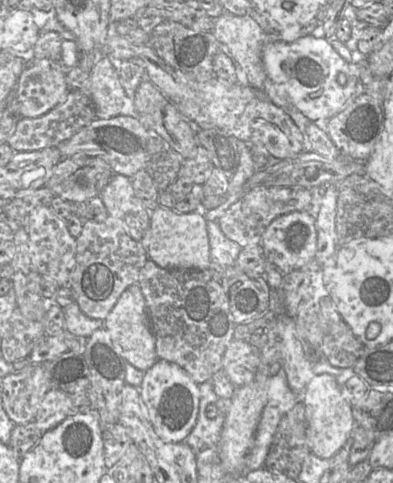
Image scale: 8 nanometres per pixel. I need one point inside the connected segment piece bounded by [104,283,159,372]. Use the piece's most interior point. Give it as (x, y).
(127, 323)

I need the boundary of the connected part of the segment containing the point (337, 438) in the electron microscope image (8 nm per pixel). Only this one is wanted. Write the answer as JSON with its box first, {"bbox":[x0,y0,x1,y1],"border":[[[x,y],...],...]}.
{"bbox":[303,375,355,459],"border":[[[315,375],[303,393],[306,437],[310,451],[317,457],[327,459],[335,455],[351,436],[355,421],[352,408],[346,398],[346,386],[341,388],[333,375]]]}

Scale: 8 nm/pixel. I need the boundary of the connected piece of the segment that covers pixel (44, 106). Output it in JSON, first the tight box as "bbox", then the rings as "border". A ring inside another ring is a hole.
{"bbox":[16,58,69,118],"border":[[[31,58],[24,63],[16,86],[22,117],[36,118],[64,100],[69,89],[65,68],[48,58]]]}

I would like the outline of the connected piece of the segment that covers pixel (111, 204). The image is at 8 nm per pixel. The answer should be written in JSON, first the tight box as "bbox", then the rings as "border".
{"bbox":[100,174,134,218],"border":[[[113,174],[100,193],[109,216],[114,218],[123,218],[130,212],[134,197],[131,179],[121,174]]]}

